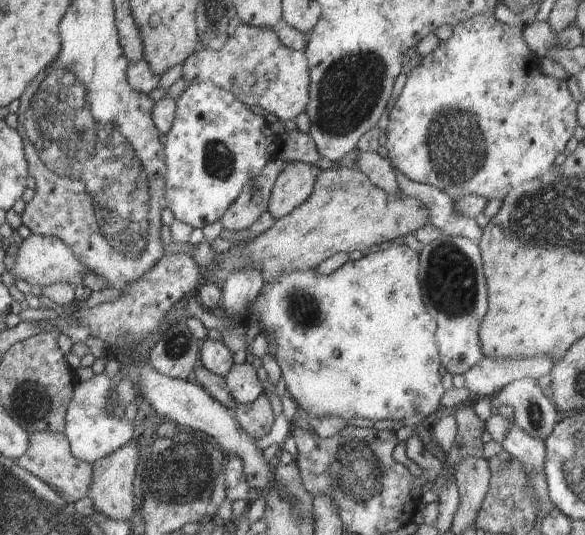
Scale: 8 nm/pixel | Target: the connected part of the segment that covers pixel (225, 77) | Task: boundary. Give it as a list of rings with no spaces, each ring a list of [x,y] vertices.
[[[241,22],[223,49],[211,51],[198,45],[195,53],[183,63],[182,78],[188,84],[211,81],[233,93],[243,104],[259,105],[284,123],[305,113],[309,105],[311,79],[308,65],[304,51],[281,45],[275,29],[251,27]]]

